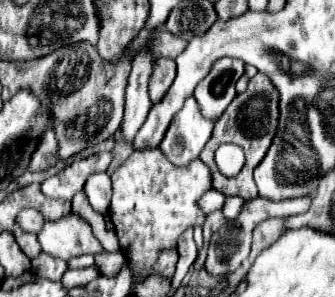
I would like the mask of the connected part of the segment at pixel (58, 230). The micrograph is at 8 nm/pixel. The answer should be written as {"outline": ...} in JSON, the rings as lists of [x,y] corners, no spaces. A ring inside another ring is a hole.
{"outline":[[[68,214],[56,222],[46,222],[40,232],[40,246],[44,254],[62,260],[104,252],[88,222],[84,222],[76,214]]]}

